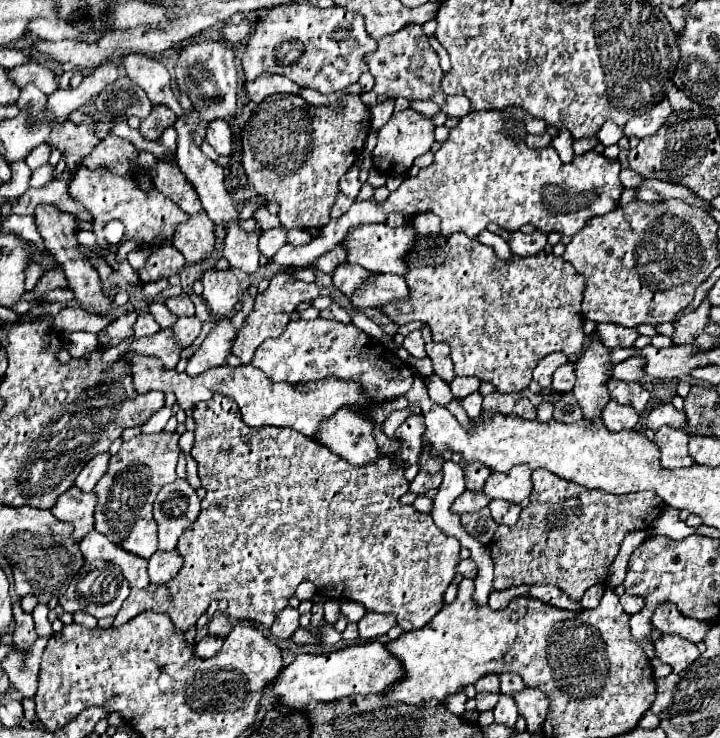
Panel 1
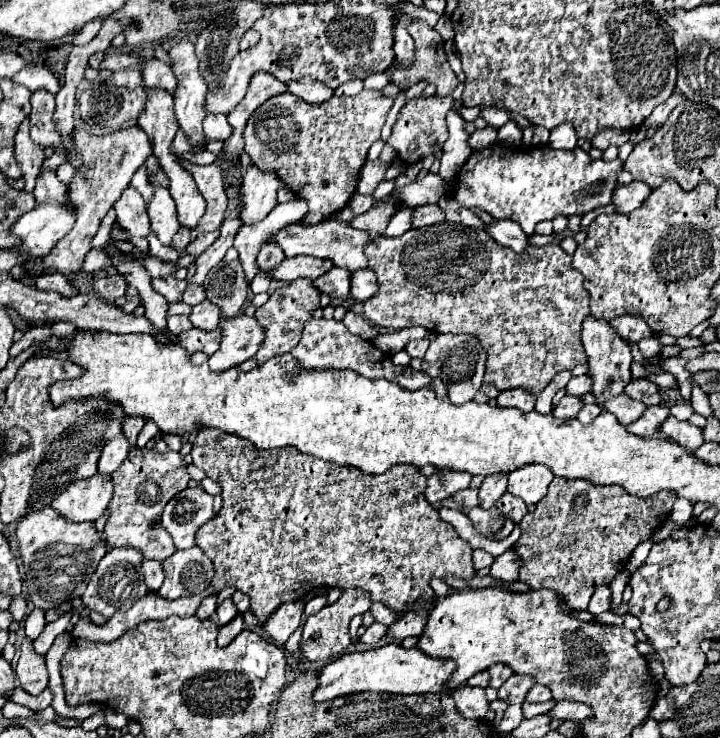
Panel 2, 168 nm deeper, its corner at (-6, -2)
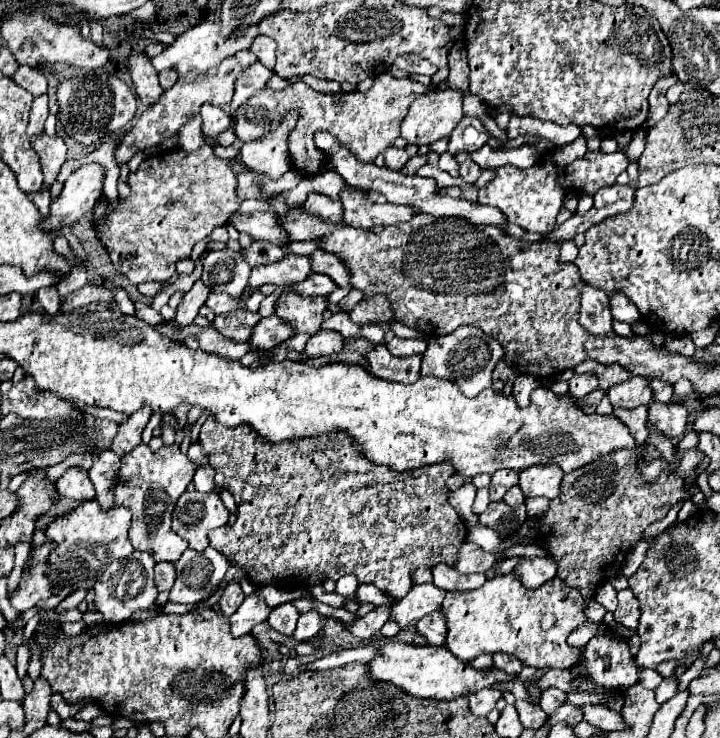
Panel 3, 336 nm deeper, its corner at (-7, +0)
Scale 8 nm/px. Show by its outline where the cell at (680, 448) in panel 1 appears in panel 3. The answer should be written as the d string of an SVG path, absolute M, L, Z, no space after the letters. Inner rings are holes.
M653 401L649 407L649 423L665 437L681 437L687 425L687 409L677 403Z

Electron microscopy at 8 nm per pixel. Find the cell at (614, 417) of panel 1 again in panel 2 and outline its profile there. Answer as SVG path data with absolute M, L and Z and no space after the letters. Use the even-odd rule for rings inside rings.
M622 393L622 395L618 395L618 397L610 399L610 401L606 401L604 407L606 407L606 411L610 411L612 415L616 415L616 419L618 419L624 427L628 427L630 423L634 423L634 421L644 413L644 409L646 409L646 405L644 405L642 401L630 399L626 393Z

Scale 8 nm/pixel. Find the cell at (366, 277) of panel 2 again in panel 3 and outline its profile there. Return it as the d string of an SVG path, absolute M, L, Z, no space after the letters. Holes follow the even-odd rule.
M317 249L311 255L311 271L331 277L337 283L337 287L351 287L347 265L337 255L331 255L323 249Z

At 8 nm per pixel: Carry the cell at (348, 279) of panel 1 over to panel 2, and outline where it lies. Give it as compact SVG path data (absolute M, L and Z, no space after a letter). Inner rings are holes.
M334 267L334 271L328 271L326 275L318 277L314 285L328 293L332 299L346 299L350 297L350 271Z

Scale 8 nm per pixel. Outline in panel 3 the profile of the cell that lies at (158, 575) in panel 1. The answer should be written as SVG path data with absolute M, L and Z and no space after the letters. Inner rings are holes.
M213 547L203 553L187 549L175 563L177 581L169 591L169 601L173 603L199 603L211 593L211 589L221 583L227 573L229 561Z

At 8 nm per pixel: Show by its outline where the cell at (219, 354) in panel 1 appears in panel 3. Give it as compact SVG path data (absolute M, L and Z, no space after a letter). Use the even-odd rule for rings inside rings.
M271 315L267 319L261 319L259 325L255 325L255 331L249 341L251 345L261 349L273 349L291 337L295 337L295 329L291 329L287 321L281 321L281 317Z

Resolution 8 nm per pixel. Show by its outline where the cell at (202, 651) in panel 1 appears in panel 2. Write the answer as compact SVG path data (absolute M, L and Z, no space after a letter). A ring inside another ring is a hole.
M238 615L236 619L232 619L232 623L220 627L220 631L218 631L218 645L226 647L240 631L242 631L242 615Z

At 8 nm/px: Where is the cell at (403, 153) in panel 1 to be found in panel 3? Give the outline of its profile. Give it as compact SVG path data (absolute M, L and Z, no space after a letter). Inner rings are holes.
M447 87L415 99L401 125L401 135L413 145L431 145L437 139L449 137L463 119L461 97L461 91Z

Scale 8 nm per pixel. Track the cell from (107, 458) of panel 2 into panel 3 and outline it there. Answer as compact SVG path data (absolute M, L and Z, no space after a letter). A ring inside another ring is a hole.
M143 405L143 409L137 409L133 415L129 415L129 419L119 425L119 433L117 433L111 449L117 455L125 455L133 447L137 447L141 443L141 433L147 427L149 419L151 419L151 409L147 409L147 405Z

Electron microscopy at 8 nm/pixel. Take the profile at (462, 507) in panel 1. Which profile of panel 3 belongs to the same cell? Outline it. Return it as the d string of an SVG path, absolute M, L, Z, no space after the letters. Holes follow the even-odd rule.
M499 469L499 473L495 473L491 477L491 501L499 501L503 499L503 495L515 487L519 483L519 471L517 469Z

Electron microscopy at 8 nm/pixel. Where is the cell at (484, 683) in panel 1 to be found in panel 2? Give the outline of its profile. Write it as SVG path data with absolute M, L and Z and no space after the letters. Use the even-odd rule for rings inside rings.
M496 663L494 667L490 667L488 673L490 673L490 681L488 681L488 685L494 687L494 689L498 689L498 687L512 675L512 669L506 667L506 665L502 665L502 663Z

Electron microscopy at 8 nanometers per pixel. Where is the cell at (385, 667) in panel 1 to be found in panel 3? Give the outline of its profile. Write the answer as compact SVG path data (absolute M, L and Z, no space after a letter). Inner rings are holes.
M387 643L381 647L381 655L369 661L369 673L377 681L389 681L413 697L419 699L437 699L437 701L451 701L461 695L475 693L485 687L493 687L497 683L507 683L517 679L517 675L507 675L495 667L491 669L473 669L471 663L457 659L445 647L431 647L431 645L407 645L407 643Z

